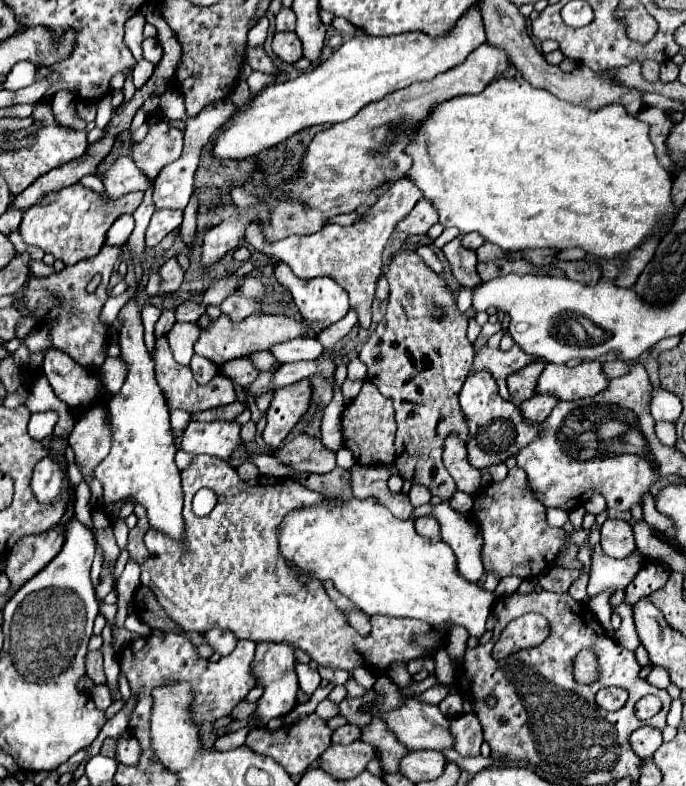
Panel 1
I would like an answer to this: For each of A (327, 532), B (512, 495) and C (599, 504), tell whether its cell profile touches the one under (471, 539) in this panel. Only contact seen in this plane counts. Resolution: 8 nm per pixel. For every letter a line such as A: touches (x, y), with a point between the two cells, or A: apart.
A: touches (456, 561)
B: touches (481, 537)
C: apart

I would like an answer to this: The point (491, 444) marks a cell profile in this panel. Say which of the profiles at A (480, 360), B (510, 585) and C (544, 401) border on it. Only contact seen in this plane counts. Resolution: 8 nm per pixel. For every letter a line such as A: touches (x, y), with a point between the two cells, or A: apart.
A: touches (486, 372)
B: apart
C: touches (528, 418)

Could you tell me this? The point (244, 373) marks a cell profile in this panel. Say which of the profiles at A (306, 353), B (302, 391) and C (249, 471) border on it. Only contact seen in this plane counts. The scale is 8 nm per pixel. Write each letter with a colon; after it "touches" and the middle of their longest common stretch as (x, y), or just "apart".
A: apart
B: apart
C: apart

